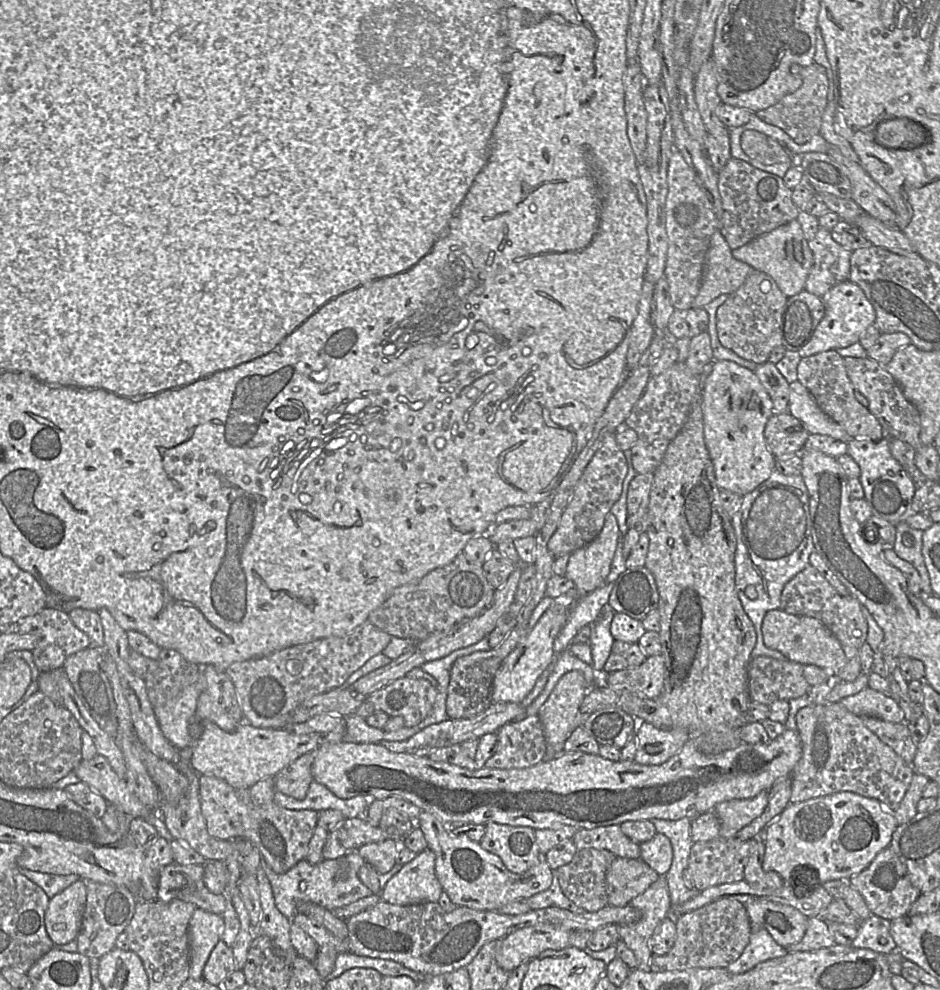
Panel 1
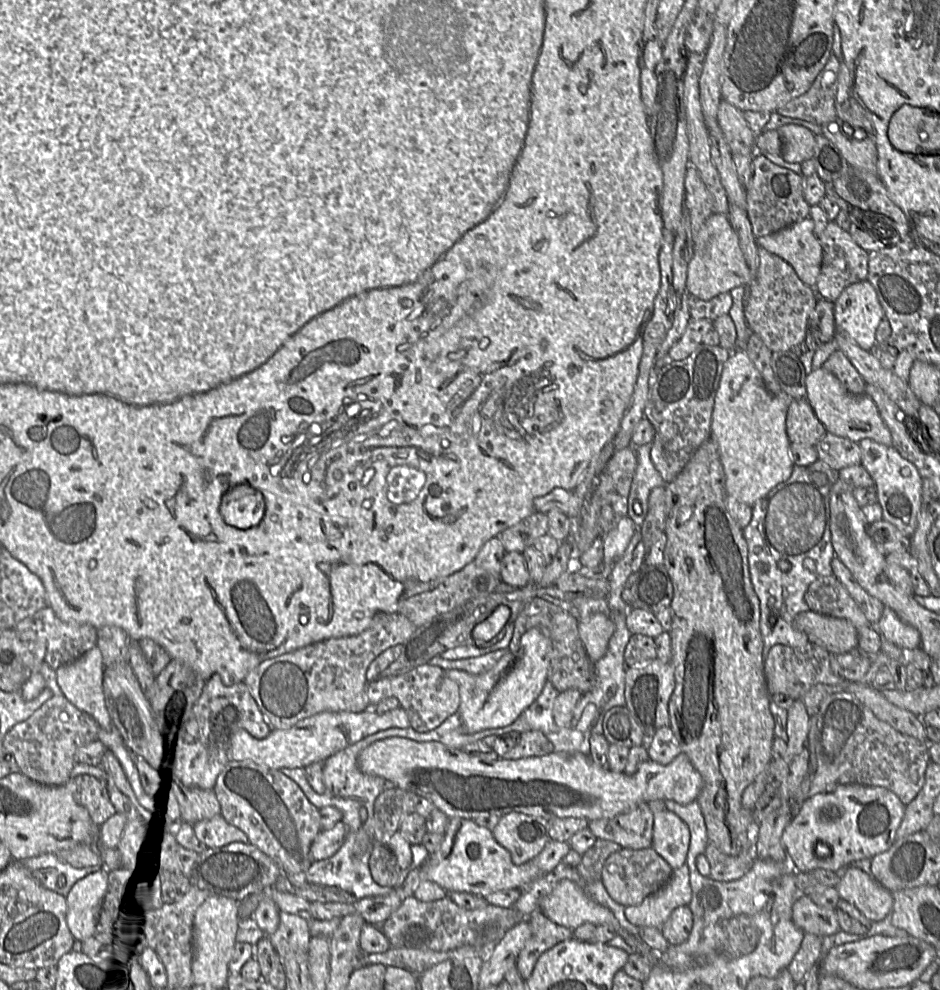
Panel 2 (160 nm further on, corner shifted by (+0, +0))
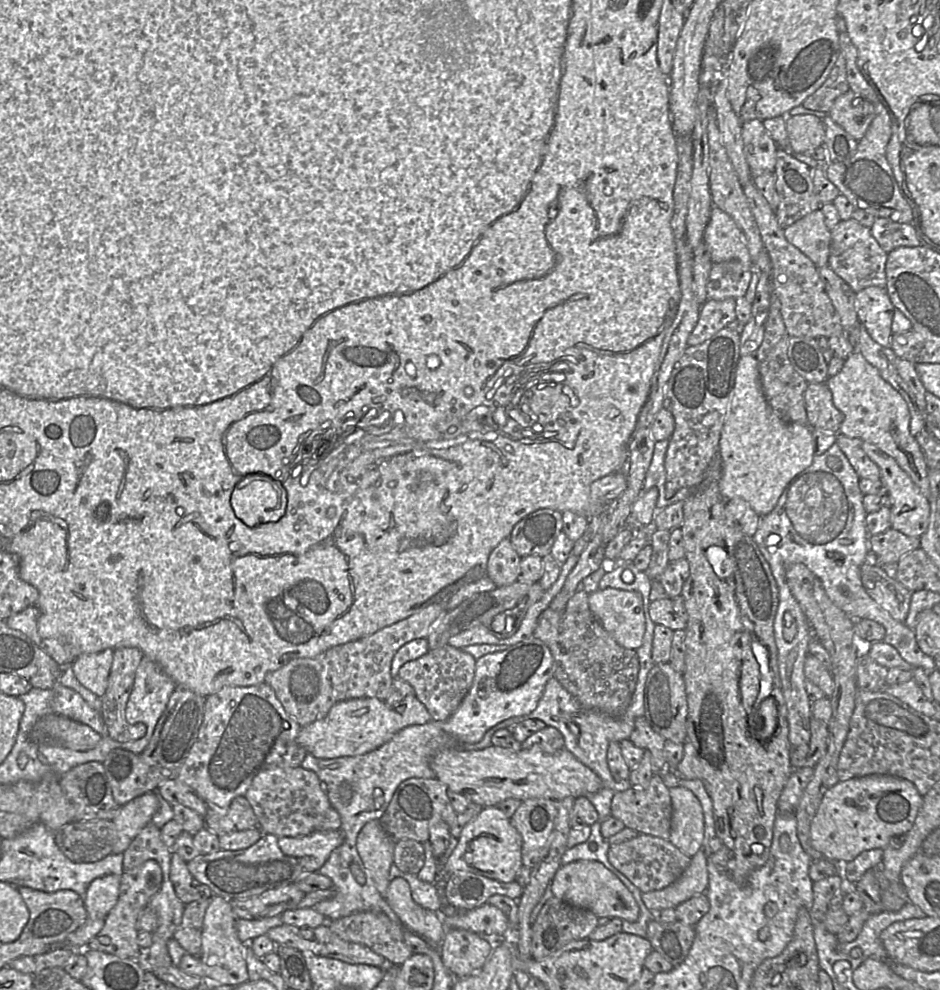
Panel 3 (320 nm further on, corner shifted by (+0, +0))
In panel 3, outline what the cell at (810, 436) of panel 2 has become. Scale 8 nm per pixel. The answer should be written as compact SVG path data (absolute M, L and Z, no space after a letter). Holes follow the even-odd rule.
M826 382L809 383L804 393L808 426L838 433L842 412L834 405L832 392Z

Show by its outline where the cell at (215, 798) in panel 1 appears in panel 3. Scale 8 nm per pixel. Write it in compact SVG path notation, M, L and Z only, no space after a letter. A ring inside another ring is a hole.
M276 766L259 772L244 795L251 805L263 834L299 837L318 830L331 807L326 790L318 776L302 767Z

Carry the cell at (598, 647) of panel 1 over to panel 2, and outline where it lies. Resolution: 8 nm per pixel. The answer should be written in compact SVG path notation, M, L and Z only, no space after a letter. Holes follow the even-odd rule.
M636 529L626 549L620 559L615 563L615 566L610 574L609 585L610 592L606 599L608 600L608 616L614 611L631 612L632 608L622 599L622 591L625 588L626 582L631 574L636 573L644 565L646 556L645 544L642 540L642 535Z

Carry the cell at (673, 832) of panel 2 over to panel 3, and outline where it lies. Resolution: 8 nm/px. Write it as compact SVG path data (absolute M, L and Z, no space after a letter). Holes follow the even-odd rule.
M682 786L670 789L672 819L668 840L690 858L702 848L704 814L695 794Z

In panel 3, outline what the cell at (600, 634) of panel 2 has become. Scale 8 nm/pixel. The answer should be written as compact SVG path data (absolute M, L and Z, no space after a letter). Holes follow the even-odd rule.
M597 589L589 594L588 604L593 615L620 646L634 650L641 647L646 618L639 592Z

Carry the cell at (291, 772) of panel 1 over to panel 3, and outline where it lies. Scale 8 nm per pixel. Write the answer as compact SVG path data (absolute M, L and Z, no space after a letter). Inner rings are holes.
M446 644L405 663L396 677L413 687L414 695L427 708L432 720L444 721L455 712L470 690L475 675L475 665L476 659L471 654Z

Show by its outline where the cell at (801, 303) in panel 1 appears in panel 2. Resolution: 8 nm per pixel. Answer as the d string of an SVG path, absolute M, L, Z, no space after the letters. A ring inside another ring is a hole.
M818 299L814 312L808 321L806 338L803 344L808 350L817 350L835 337L833 303Z

